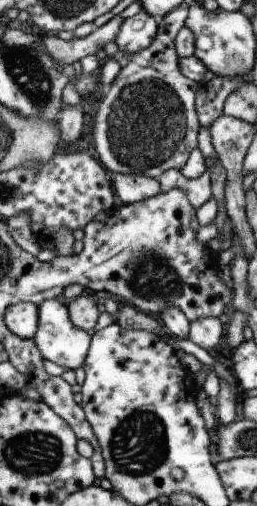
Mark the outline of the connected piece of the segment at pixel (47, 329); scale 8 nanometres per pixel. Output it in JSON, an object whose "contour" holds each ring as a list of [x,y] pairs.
{"contour":[[[45,298],[37,301],[39,320],[37,330],[34,335],[34,343],[44,359],[49,359],[52,363],[67,368],[68,370],[83,367],[88,350],[90,349],[91,336],[83,329],[76,327],[70,321],[68,308],[56,299]]]}

